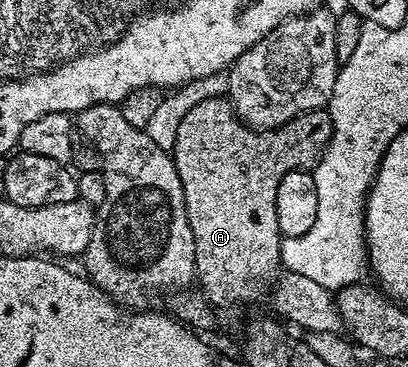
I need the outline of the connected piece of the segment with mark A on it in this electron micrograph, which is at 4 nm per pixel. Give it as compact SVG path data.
M213 97L197 104L181 120L173 157L177 176L181 176L181 188L185 192L187 223L193 232L197 286L212 307L259 302L262 298L264 301L269 280L274 279L281 270L277 188L281 188L281 180L285 180L289 172L314 171L327 150L332 132L331 115L326 109L299 114L276 130L254 130L236 116L235 109L226 97Z

